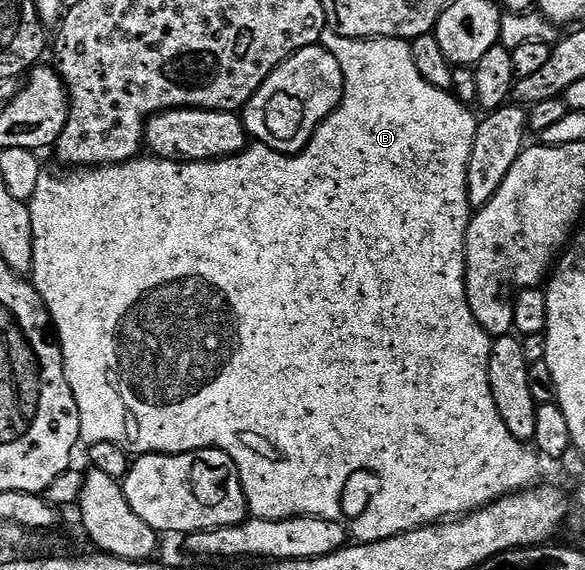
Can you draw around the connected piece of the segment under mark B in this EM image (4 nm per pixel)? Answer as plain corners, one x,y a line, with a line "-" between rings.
328,29
324,32
322,45
336,58
342,69
344,95
340,98
339,107
331,111
328,118
320,124
320,128
313,133
312,140
296,155
283,155
282,152
263,145
252,145
239,151
237,155
225,159
212,159
208,163
175,163
169,159
137,157
128,163
118,163
111,167
68,169
65,170
65,175
40,174
38,185
34,189
34,197
27,200
34,237
30,282
42,297
44,304
48,306
48,318
54,328
59,349
64,354
66,381
74,393
74,401
78,401
81,444
118,445
132,457
181,455
184,451
201,451
207,447
217,447
219,451
226,452
236,466
240,483
244,487
244,499
248,503
248,515
251,518
291,519
297,515
309,515
342,525
355,542
373,543
382,541
386,537
394,537
398,533
426,527
429,523
468,515
487,503
493,503
495,499
501,499
503,495
523,491
539,480
536,478
540,475
542,459
527,442
516,439
514,434
510,433
494,403
488,376
494,339
493,336
486,334
482,325
478,325
468,304
468,290
464,284
464,238
474,214
466,193
466,173
470,165
470,149
474,149
477,116
472,116
468,112
471,110
457,101
455,95
442,89
434,89
434,85
424,80
422,73
418,73
418,69
414,66
414,53
409,40
347,39
336,34
335,30

